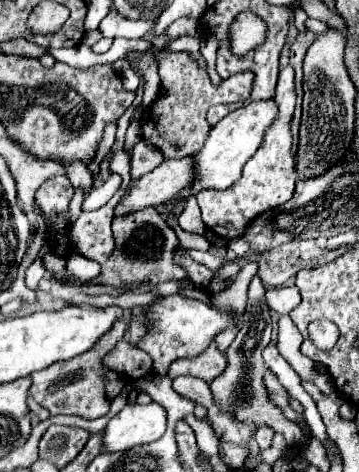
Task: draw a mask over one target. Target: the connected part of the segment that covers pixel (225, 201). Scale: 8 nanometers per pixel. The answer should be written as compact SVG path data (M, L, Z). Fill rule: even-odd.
M286 66L284 70L280 70L274 100L278 102L278 118L272 122L270 130L266 130L262 146L254 154L254 158L250 158L250 162L246 162L242 178L226 190L204 190L196 196L198 206L202 210L204 226L220 238L226 238L226 240L240 238L244 234L246 226L254 218L258 218L258 214L264 214L266 210L286 204L294 194L298 174L296 174L296 166L294 166L292 130L290 130L290 122L292 122L294 106L296 106L294 68L292 66Z

